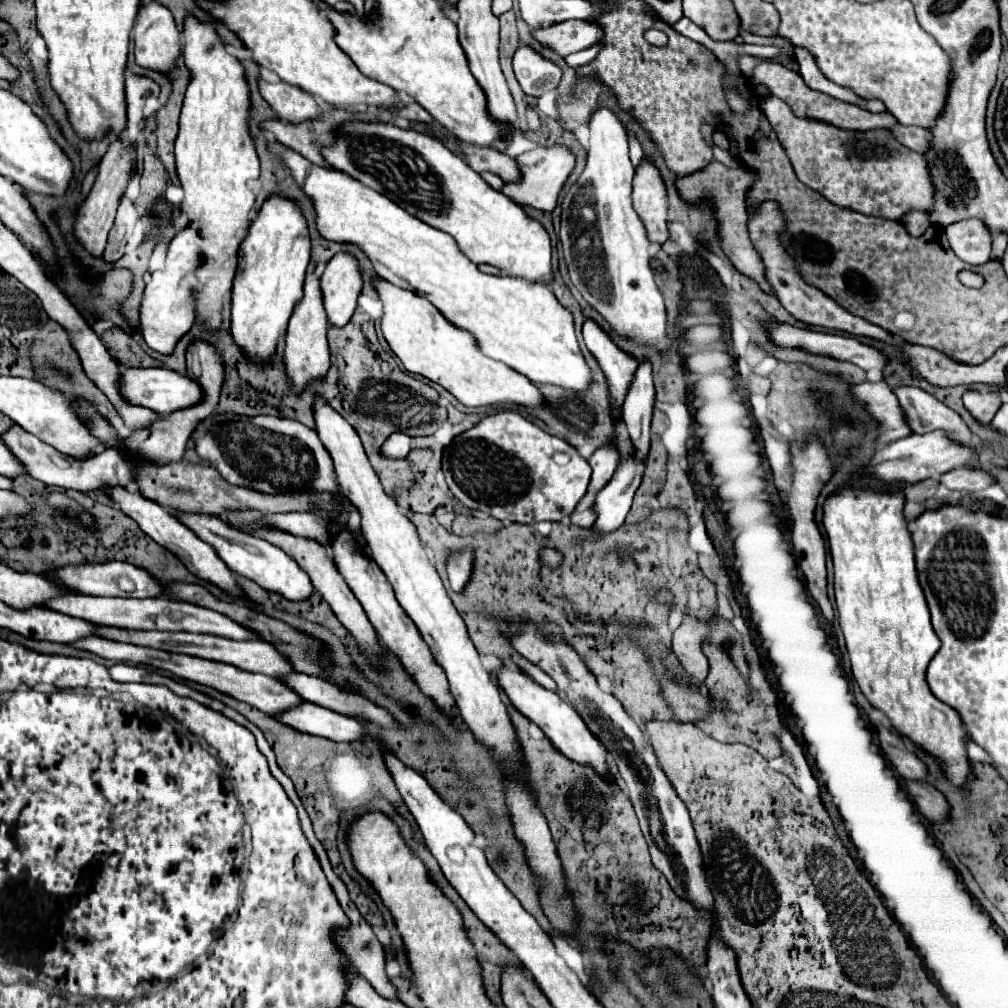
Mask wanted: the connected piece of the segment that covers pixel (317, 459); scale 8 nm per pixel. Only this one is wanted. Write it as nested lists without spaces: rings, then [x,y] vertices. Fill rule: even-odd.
[[[210,415],[194,433],[196,451],[210,461],[232,485],[248,485],[260,493],[290,495],[338,489],[332,475],[334,465],[318,435],[294,419]]]

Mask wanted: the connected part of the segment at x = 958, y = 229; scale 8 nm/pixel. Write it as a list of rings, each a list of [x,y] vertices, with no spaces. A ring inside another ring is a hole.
[[[958,221],[944,229],[952,251],[970,265],[980,265],[990,261],[992,237],[982,221]],[[976,233],[976,237],[974,237]]]

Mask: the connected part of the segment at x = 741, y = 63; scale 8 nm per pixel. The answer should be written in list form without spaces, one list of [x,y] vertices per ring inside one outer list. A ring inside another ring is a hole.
[[[746,55],[746,57],[738,57],[738,67],[740,67],[742,75],[748,77],[748,79],[750,79],[750,75],[752,75],[752,69],[754,69],[756,63],[760,63],[760,59],[756,59],[756,57],[750,57],[750,55]]]

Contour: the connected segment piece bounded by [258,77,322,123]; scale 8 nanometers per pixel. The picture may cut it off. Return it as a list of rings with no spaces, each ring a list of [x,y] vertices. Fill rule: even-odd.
[[[258,77],[258,87],[260,95],[268,101],[272,111],[276,111],[282,121],[300,123],[306,119],[316,119],[322,113],[310,93],[302,93],[302,89],[286,85],[284,81],[268,83]]]

